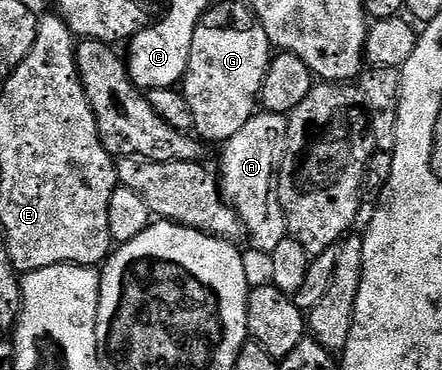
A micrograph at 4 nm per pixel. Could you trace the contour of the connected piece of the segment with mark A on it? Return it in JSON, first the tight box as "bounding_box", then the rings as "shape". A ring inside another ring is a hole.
{"bounding_box":[219,112,289,254],"shape":[[[257,112],[247,120],[241,131],[224,143],[219,185],[221,195],[241,218],[244,233],[249,234],[248,245],[259,252],[272,254],[287,236],[285,213],[279,204],[277,171],[285,157],[285,138],[289,134],[289,120],[284,114]]]}

